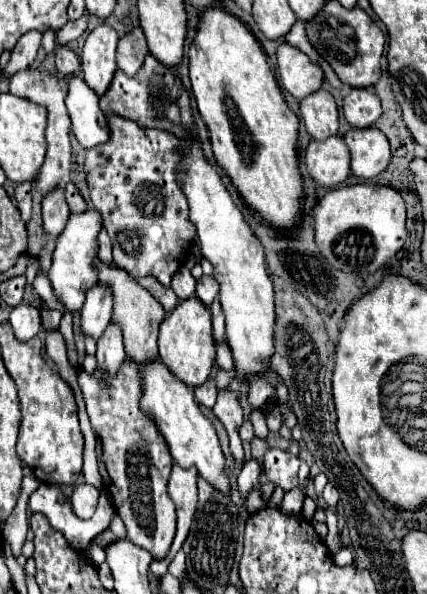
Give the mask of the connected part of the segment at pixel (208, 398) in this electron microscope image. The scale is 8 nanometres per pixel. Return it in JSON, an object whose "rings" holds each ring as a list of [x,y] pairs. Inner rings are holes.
{"rings":[[[209,379],[207,383],[199,385],[195,389],[195,399],[205,405],[205,407],[213,407],[215,405],[215,397],[217,397],[217,385],[215,385],[215,379]]]}

